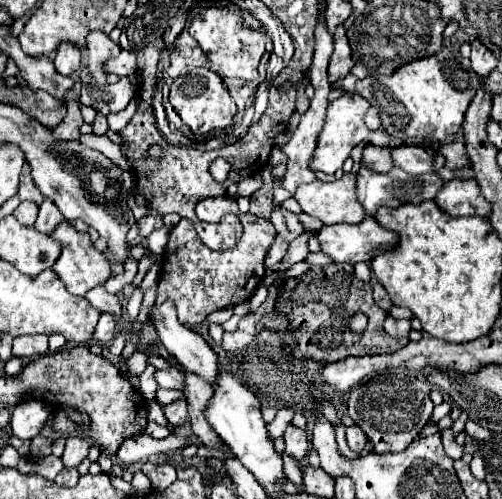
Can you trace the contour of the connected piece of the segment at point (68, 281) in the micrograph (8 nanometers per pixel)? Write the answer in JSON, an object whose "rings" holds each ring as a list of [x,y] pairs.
{"rings":[[[63,221],[55,233],[51,235],[55,237],[57,241],[61,241],[61,257],[57,259],[57,263],[53,265],[53,271],[59,275],[59,279],[65,283],[67,291],[73,293],[73,295],[79,295],[79,297],[85,297],[85,293],[93,287],[99,287],[103,285],[109,277],[111,277],[111,265],[109,265],[109,259],[97,251],[89,239],[87,233],[77,233],[67,221]]]}

